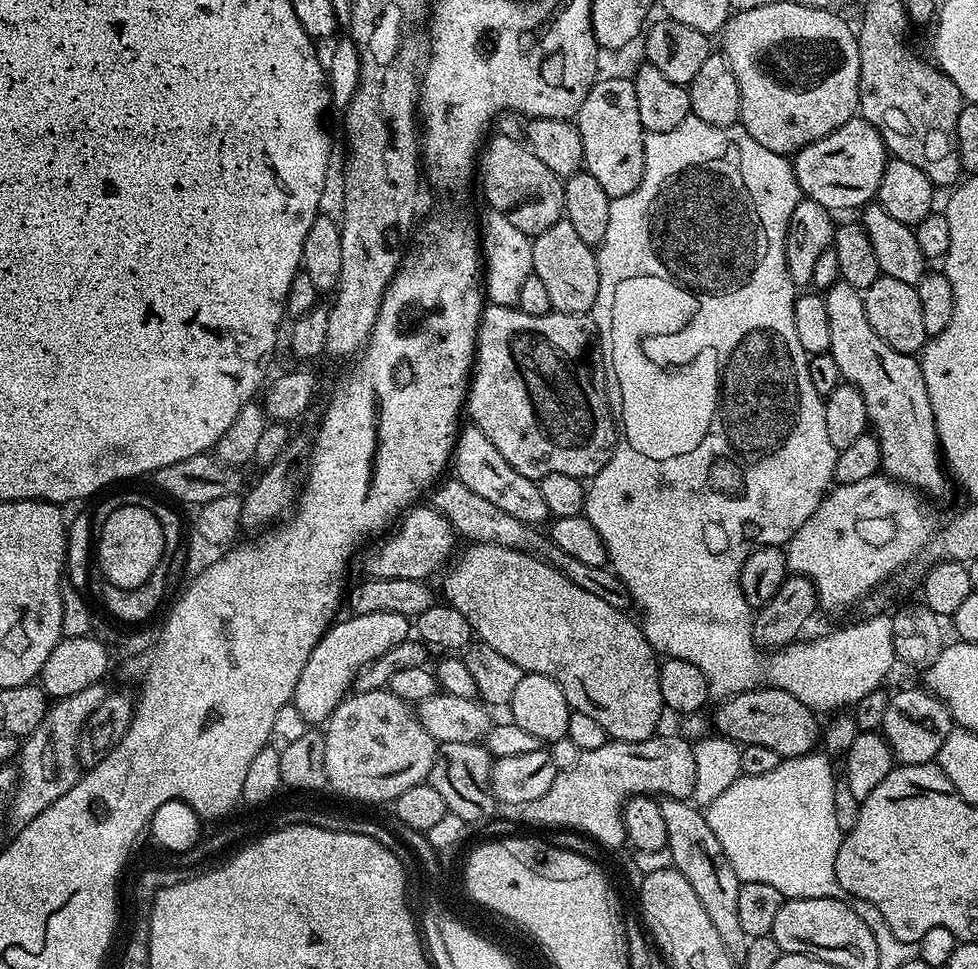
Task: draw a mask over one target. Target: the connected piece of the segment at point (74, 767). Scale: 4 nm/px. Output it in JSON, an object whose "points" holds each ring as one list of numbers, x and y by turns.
{"points":[[103,683,94,686,86,686,86,690,78,690,78,694,61,696,49,707,46,718,38,722,38,727,29,736,23,737,19,745,18,779,16,790,12,794,8,805,6,823,12,830,19,830,34,822,42,810,46,810,66,790,74,787,82,775,82,765,76,756,78,738,86,726,86,718,98,710,98,702,106,695,106,688]]}

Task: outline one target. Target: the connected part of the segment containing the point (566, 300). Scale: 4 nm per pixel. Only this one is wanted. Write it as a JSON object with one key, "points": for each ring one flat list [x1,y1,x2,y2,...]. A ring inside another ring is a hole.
{"points":[[561,218,550,226,550,230,542,230,542,234,535,236,532,246,533,273,546,285,546,295,553,309,558,312,591,313,598,298,598,262,593,245,582,242,570,221]]}

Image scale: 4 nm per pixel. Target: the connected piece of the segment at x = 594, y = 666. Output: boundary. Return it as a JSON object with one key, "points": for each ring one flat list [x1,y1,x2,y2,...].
{"points":[[477,542,469,543,467,547,443,573,442,600,465,616,479,643,510,658,510,662,525,674,533,672,554,678,554,682,562,686,562,694,566,694,566,702,573,712,595,718,612,740,642,742,657,735,660,715,666,712,662,690,658,686,658,656,644,637,643,627,637,621,635,624,627,616,627,611,610,606,610,602,602,602,602,598,582,590,582,586,566,578,562,570,530,552]]}

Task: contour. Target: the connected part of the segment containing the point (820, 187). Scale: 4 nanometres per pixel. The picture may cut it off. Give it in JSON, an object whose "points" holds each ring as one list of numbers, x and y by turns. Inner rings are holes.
{"points":[[853,118,838,126,838,130,795,153,792,169,801,193,807,199,839,214,847,208,863,209,876,200,876,192,880,189,889,159,889,150,878,130,863,118]]}

